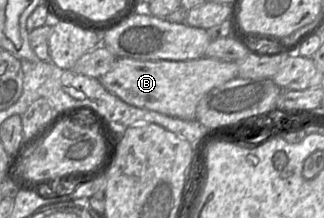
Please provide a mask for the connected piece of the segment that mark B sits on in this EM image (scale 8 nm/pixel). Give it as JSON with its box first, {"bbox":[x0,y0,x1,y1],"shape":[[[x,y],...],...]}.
{"bbox":[99,57,237,120],"shape":[[[118,57],[99,82],[124,102],[168,116],[194,120],[201,98],[214,87],[237,77],[237,64],[210,57],[186,61],[138,60]]]}

